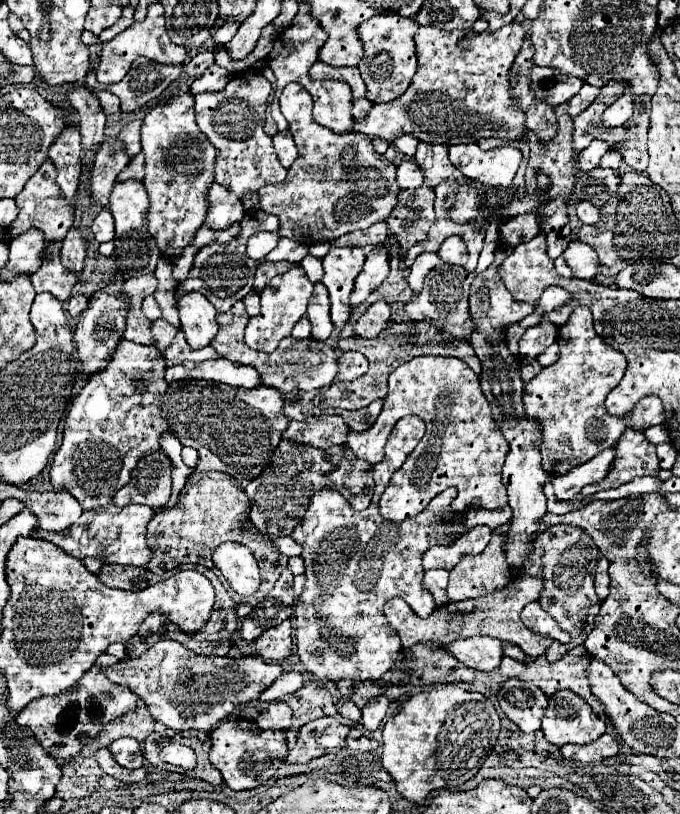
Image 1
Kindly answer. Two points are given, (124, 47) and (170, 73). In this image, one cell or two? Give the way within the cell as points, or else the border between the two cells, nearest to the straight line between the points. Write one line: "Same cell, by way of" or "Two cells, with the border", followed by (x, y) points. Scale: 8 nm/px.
Two cells, with the border (97, 80), (104, 85), (120, 82), (129, 71), (130, 65), (141, 56), (161, 64), (182, 65)

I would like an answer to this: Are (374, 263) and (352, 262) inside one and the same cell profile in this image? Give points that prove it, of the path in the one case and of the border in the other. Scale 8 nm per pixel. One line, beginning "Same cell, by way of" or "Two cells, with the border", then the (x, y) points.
Two cells, with the border (352, 307), (350, 307), (350, 295), (354, 288), (355, 278), (357, 278), (359, 272), (361, 272), (361, 270), (363, 269), (367, 248)

